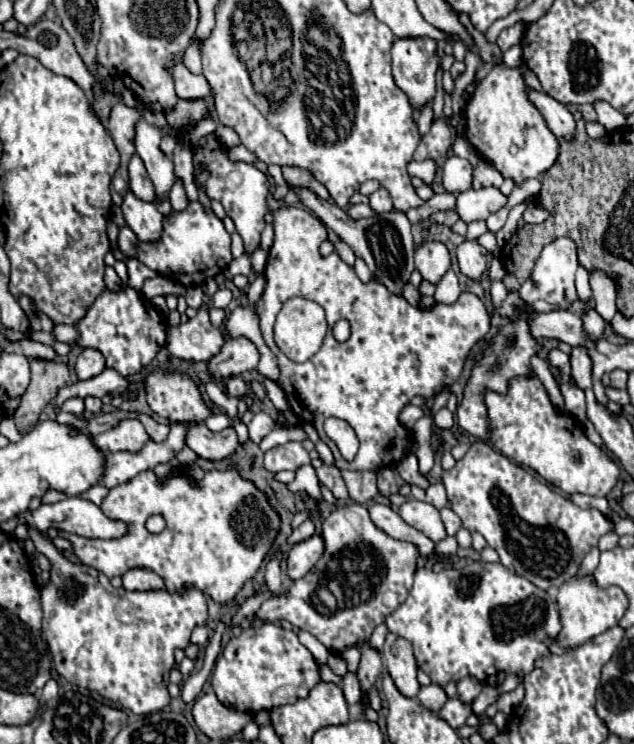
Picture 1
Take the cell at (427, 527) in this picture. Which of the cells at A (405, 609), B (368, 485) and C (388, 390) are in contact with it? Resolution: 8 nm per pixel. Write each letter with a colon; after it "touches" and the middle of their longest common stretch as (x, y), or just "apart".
A: apart
B: apart
C: apart

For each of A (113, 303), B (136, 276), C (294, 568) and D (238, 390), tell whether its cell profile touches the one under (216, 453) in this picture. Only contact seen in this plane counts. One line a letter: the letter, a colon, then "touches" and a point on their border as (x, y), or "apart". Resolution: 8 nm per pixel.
A: apart
B: apart
C: apart
D: apart

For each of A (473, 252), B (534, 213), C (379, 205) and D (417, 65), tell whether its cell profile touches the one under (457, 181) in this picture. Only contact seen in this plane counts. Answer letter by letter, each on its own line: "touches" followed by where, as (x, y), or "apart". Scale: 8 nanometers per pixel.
A: apart
B: apart
C: apart
D: apart

